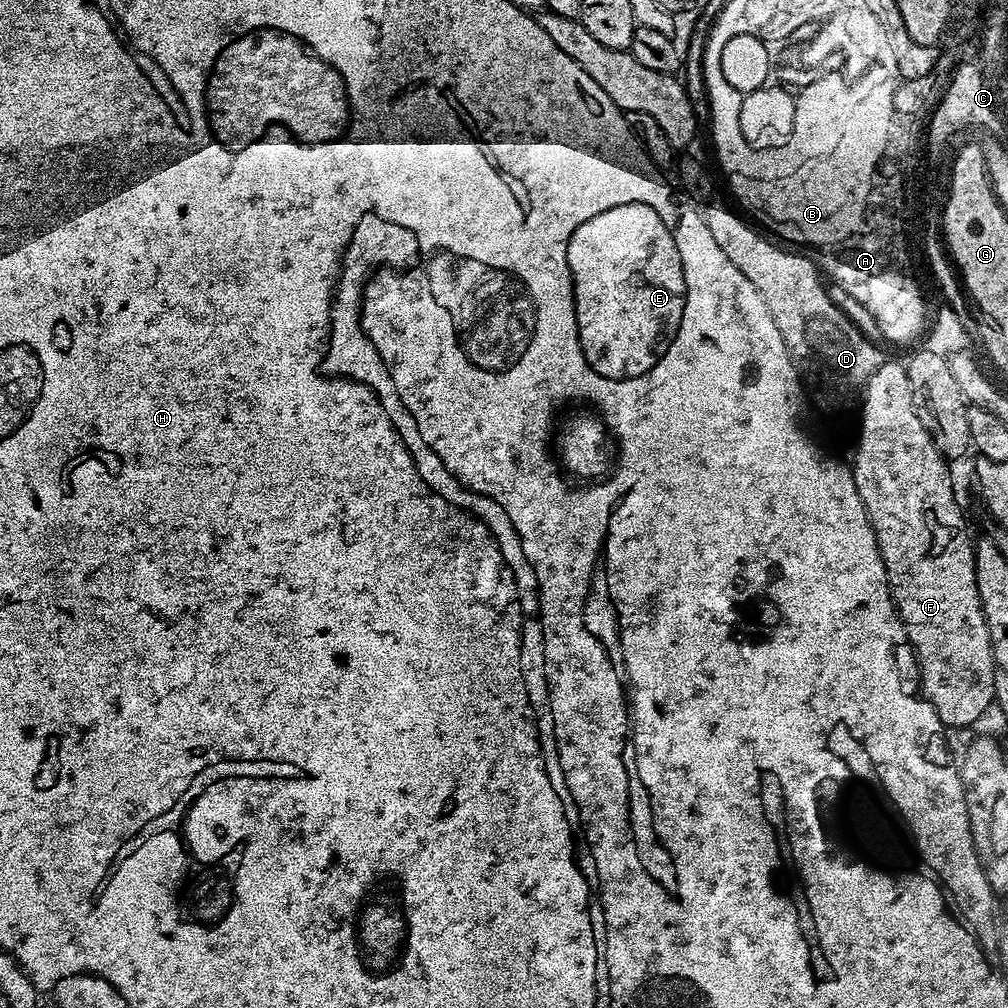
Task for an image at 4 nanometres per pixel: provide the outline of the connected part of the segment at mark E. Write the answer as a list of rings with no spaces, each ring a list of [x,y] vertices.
[[[620,200],[620,204],[608,204],[608,208],[592,212],[592,216],[584,216],[584,220],[580,220],[580,224],[568,232],[568,240],[564,240],[564,276],[568,276],[572,328],[576,328],[576,348],[580,348],[584,368],[588,368],[592,376],[608,380],[608,384],[628,384],[628,380],[644,380],[644,376],[652,376],[652,372],[664,364],[664,356],[672,352],[672,344],[676,344],[676,336],[680,336],[680,328],[684,328],[684,316],[688,316],[688,268],[684,268],[684,252],[680,252],[680,244],[676,244],[672,224],[660,216],[660,208],[656,208],[656,204],[648,204],[648,200]]]

